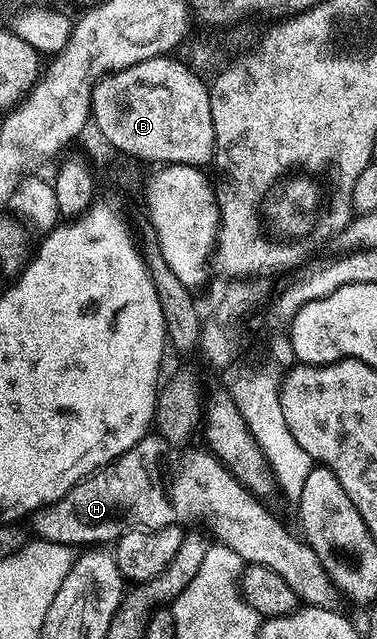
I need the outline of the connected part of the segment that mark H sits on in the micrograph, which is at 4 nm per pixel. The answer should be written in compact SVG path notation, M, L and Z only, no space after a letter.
M158 434L144 436L141 442L137 442L137 446L133 446L128 452L121 454L113 463L106 464L104 468L99 469L92 476L86 476L80 484L73 486L73 490L69 490L69 494L65 494L65 498L52 504L46 504L44 508L38 508L30 517L30 531L40 540L48 540L58 544L103 546L106 545L103 544L106 540L108 542L114 541L124 526L134 526L139 530L154 530L176 526L199 526L199 523L203 523L202 527L212 537L215 535L214 539L218 543L233 550L233 554L240 556L247 564L263 564L269 570L273 570L273 574L281 574L281 578L285 578L285 583L289 585L289 590L293 590L296 601L325 610L336 610L340 607L339 592L336 590L334 582L325 574L325 566L321 566L321 558L317 558L317 554L308 546L307 541L296 533L295 537L263 505L266 503L254 492L250 492L211 451L185 453L183 461L179 464L179 469L175 472L175 477L171 480L171 472L167 469L166 462L163 461L163 455L166 454L167 448L169 448L168 441L164 440L162 436Z

